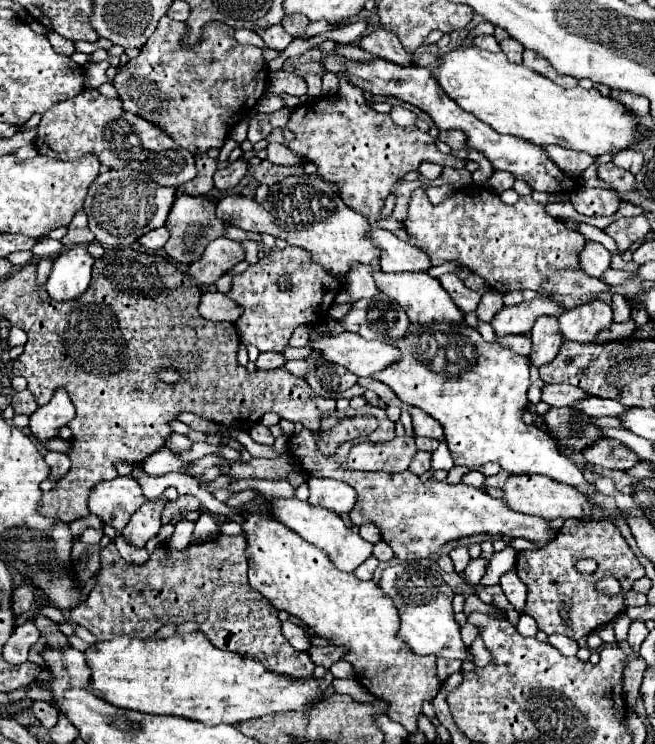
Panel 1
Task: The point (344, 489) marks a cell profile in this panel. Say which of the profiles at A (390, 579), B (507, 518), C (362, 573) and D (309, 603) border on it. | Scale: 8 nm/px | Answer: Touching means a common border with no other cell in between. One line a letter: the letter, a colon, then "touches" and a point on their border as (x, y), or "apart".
A: apart
B: touches (342, 481)
C: apart
D: apart

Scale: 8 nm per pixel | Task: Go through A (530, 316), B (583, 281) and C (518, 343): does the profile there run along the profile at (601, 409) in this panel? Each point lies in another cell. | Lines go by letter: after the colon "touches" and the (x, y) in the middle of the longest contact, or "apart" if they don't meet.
A: apart
B: apart
C: apart

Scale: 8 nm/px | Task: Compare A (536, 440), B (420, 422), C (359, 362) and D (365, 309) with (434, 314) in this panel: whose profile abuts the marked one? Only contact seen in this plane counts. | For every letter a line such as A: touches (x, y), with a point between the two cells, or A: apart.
A: touches (437, 321)
B: apart
C: apart
D: touches (398, 305)

